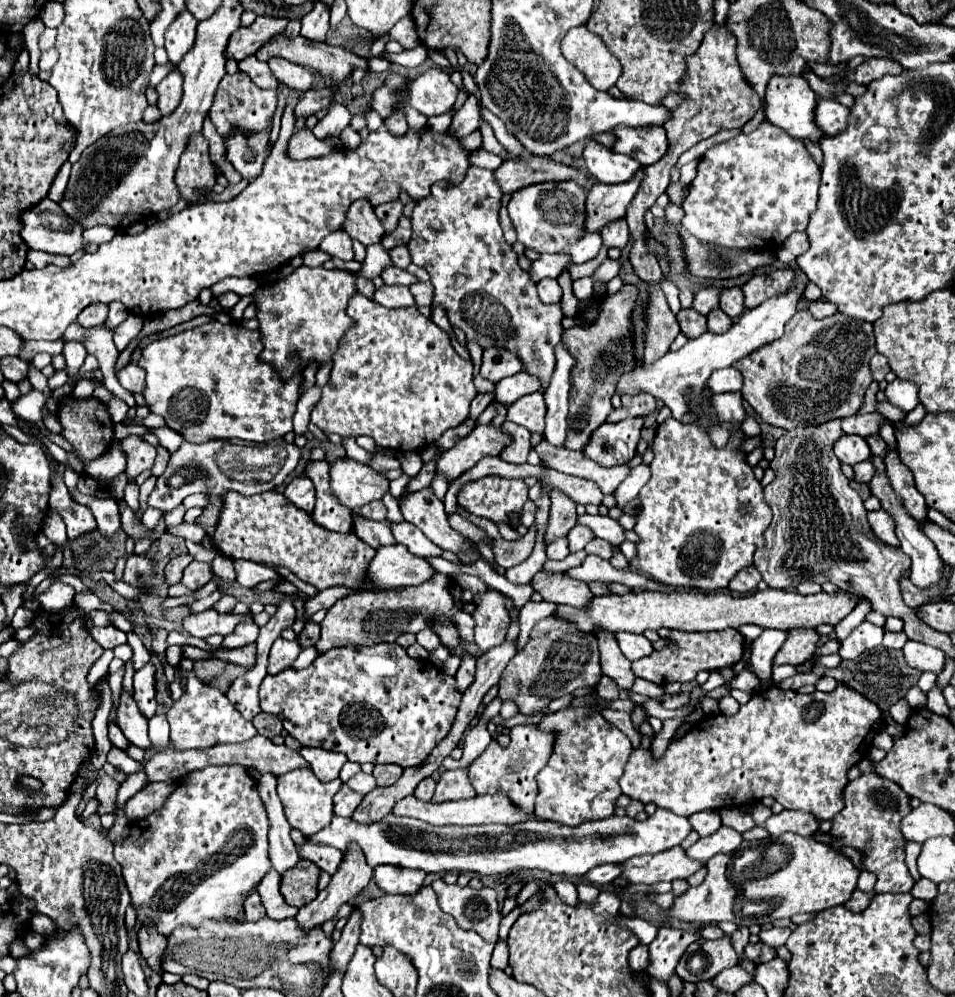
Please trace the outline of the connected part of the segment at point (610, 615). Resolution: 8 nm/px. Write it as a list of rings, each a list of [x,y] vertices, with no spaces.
[[[765,589],[757,591],[749,597],[731,597],[731,593],[697,593],[697,591],[639,591],[625,595],[607,595],[593,597],[593,601],[583,607],[567,607],[559,605],[555,617],[565,617],[581,631],[591,633],[601,627],[607,631],[631,631],[643,633],[647,629],[679,629],[679,631],[719,631],[727,627],[741,627],[747,623],[759,625],[763,629],[793,629],[793,627],[811,627],[815,629],[821,623],[837,625],[845,615],[849,615],[855,605],[861,601],[861,595],[851,595],[849,591],[837,593],[817,593],[817,595],[801,595],[797,591],[781,591],[781,589]]]

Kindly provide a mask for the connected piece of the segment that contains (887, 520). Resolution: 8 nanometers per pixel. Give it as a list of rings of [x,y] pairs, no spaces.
[[[881,509],[881,511],[871,511],[871,513],[867,515],[867,519],[869,519],[869,525],[871,525],[873,533],[875,533],[881,541],[885,541],[887,545],[899,547],[899,539],[897,539],[897,535],[895,535],[895,523],[893,523],[893,519],[891,519],[883,509]]]

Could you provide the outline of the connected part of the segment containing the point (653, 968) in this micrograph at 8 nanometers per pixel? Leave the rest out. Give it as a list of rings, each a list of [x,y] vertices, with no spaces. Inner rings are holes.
[[[663,925],[659,929],[659,935],[655,937],[655,941],[649,945],[651,965],[645,973],[655,979],[669,981],[669,977],[675,971],[675,965],[679,963],[681,955],[685,953],[685,949],[699,939],[703,939],[699,933],[685,933],[671,925]]]

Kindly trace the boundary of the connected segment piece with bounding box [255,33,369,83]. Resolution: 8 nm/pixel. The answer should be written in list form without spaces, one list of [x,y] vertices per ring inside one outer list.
[[[279,33],[279,35],[275,35],[275,39],[269,39],[255,55],[257,55],[261,61],[273,59],[273,57],[283,57],[283,59],[287,59],[287,61],[291,61],[291,63],[299,63],[299,65],[303,65],[303,67],[311,67],[313,71],[325,75],[325,77],[331,79],[333,83],[343,83],[345,77],[351,75],[351,71],[353,71],[355,67],[361,67],[361,69],[369,71],[369,69],[367,69],[367,59],[357,57],[357,55],[345,51],[343,47],[331,47],[331,45],[327,45],[327,43],[315,43],[315,41],[309,41],[309,39],[301,37],[301,35],[291,39],[291,37],[287,37],[285,33]]]

